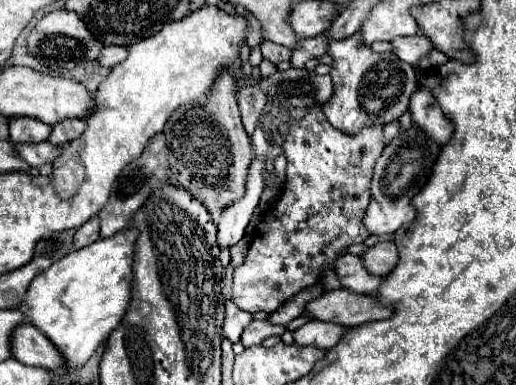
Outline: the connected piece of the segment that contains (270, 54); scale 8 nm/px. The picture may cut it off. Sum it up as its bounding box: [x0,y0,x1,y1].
[260,40,292,64]

